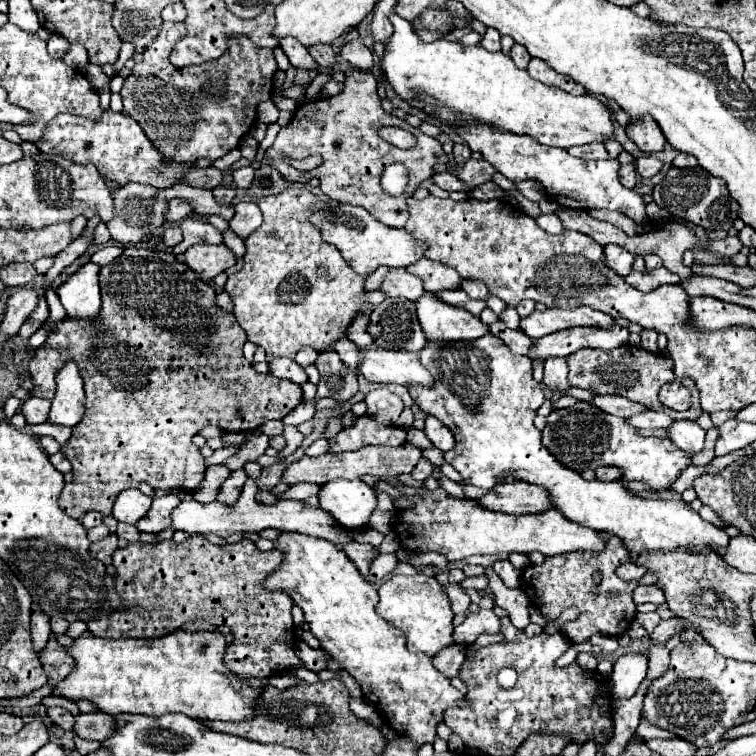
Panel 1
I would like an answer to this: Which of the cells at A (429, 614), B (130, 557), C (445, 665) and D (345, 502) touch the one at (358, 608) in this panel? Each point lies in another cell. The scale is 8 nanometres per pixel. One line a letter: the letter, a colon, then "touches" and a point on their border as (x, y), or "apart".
A: touches (396, 628)
B: touches (273, 573)
C: touches (438, 669)
D: apart

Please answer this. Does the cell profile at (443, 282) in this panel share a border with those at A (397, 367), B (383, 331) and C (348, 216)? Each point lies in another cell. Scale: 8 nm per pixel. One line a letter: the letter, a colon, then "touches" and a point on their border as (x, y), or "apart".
A: apart
B: apart
C: touches (417, 262)

